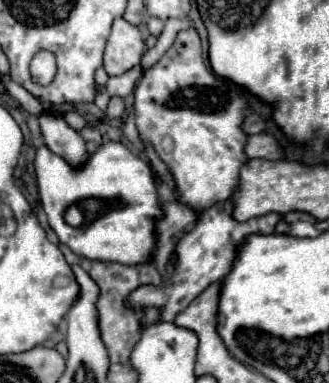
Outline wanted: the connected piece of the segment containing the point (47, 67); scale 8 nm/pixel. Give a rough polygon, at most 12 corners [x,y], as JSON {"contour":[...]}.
{"contour":[[41,50],[33,58],[33,82],[49,86],[57,74],[55,56]]}

